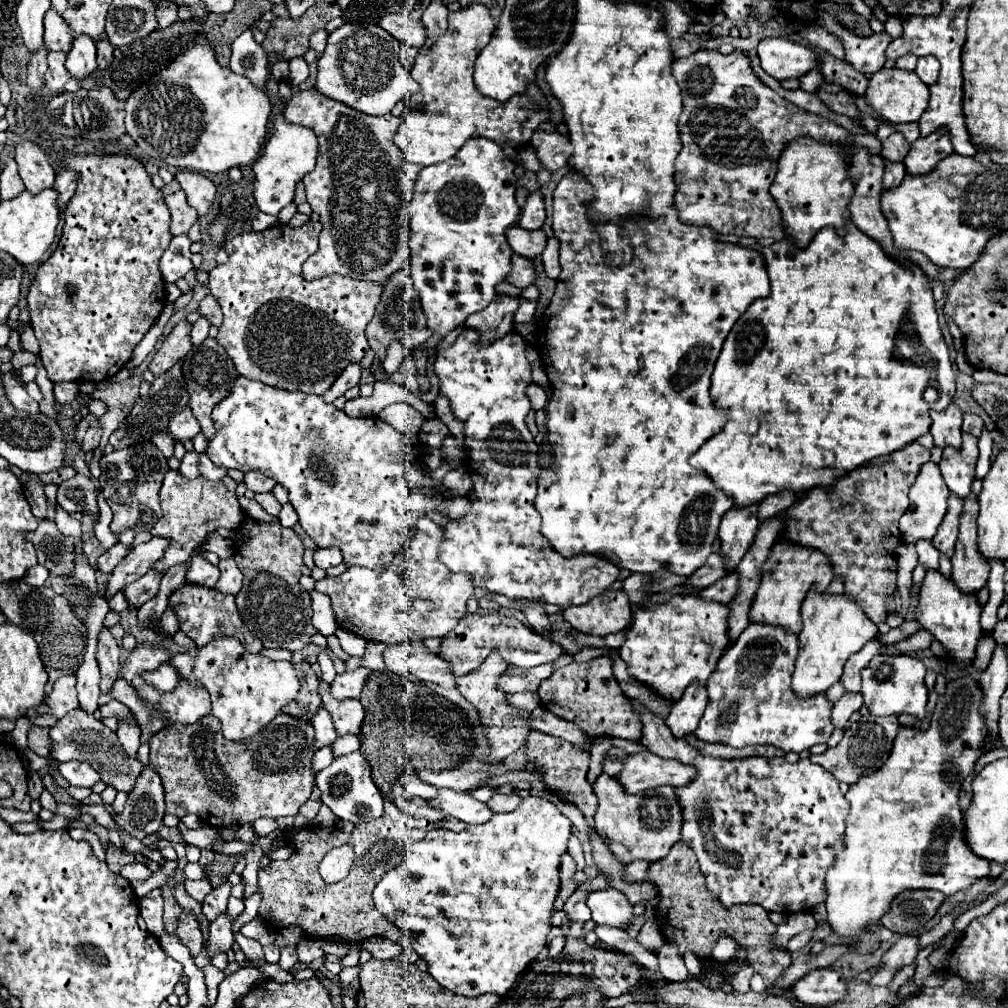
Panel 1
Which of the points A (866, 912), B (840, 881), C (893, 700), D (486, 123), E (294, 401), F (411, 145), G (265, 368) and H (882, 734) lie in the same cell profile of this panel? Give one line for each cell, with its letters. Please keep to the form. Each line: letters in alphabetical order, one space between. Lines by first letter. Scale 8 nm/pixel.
A B
C
D F
E
G
H

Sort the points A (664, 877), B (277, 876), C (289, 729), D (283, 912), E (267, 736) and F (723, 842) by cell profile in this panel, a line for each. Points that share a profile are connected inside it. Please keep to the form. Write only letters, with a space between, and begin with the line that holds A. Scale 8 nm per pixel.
A
B D
C E
F

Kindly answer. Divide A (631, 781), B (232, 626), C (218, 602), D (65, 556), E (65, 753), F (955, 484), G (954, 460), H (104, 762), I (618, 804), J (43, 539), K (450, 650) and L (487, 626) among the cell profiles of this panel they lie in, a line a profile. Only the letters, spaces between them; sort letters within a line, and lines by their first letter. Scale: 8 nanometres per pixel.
A
B C
D J
E H
F G
I
K L

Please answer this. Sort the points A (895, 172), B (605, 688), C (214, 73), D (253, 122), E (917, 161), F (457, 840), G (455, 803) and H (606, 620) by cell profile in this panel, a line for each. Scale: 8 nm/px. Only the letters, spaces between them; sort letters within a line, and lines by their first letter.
A
B
C D
E
F
G
H

